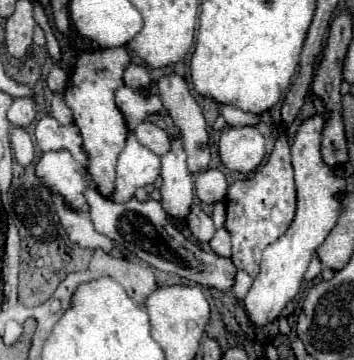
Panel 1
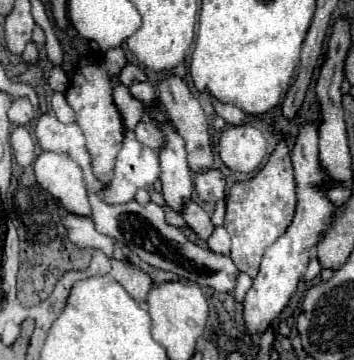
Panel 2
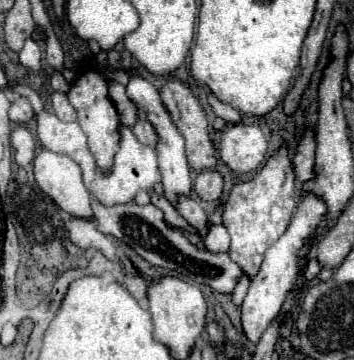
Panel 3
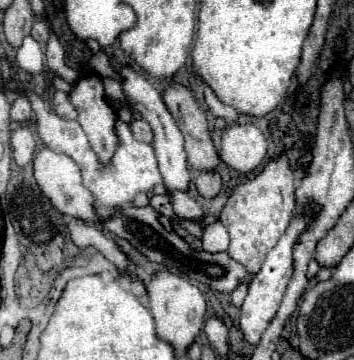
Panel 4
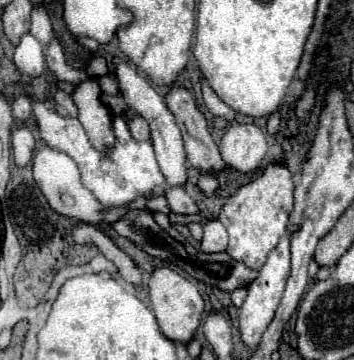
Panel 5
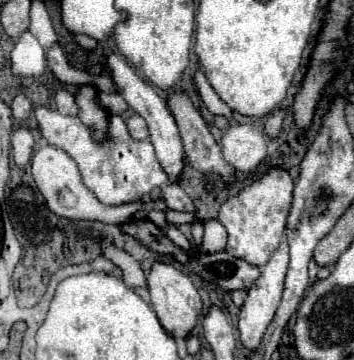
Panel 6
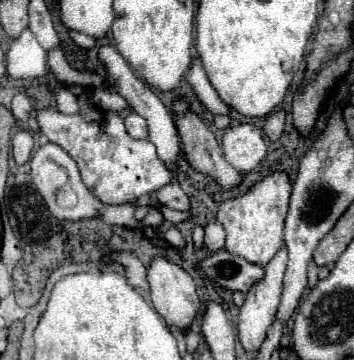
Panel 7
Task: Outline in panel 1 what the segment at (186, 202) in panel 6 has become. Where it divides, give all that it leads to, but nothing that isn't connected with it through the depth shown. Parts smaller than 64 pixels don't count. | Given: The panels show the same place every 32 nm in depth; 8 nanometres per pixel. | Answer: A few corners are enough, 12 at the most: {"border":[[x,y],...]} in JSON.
{"border":[[192,206],[188,228],[198,242],[216,232],[210,216]]}

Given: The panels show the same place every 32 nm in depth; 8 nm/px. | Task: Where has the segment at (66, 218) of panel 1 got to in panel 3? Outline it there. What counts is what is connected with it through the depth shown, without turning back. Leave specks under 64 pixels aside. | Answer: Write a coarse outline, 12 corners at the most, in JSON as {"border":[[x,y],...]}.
{"border":[[68,218],[70,240],[80,248],[96,248],[120,262],[114,238],[98,232],[92,220]]}

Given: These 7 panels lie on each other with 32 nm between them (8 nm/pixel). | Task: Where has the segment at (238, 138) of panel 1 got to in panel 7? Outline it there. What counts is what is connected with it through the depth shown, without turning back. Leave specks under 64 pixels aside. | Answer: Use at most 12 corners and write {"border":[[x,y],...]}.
{"border":[[254,124],[230,126],[222,136],[224,158],[254,170],[266,142]]}

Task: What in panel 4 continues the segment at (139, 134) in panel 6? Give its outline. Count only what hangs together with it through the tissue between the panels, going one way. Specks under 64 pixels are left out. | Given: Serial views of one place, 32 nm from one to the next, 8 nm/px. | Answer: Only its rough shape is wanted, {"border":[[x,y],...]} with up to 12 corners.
{"border":[[136,118],[130,124],[136,140],[152,144],[152,128]]}

